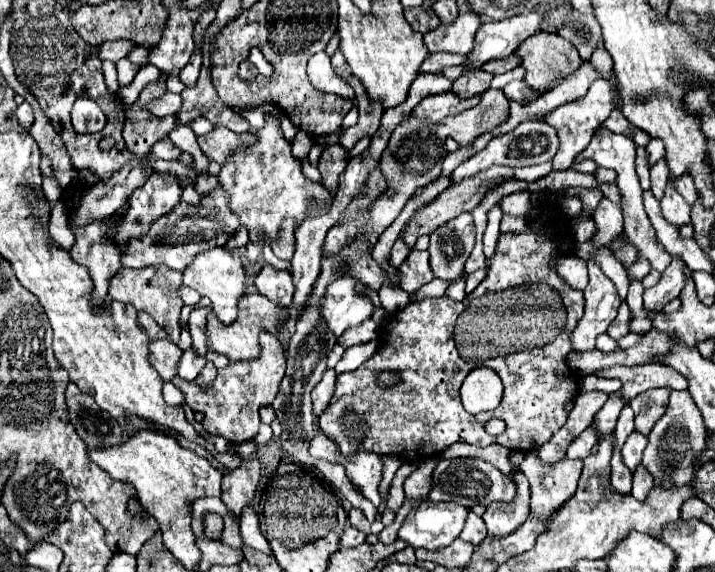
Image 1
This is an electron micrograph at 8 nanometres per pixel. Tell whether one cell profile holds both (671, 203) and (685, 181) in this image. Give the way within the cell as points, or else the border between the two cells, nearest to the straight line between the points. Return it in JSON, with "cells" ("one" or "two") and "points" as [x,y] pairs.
{"cells":"two","points":[[669,183],[672,184],[677,193],[680,193],[684,197],[684,200],[686,200],[688,204],[692,205]]}

